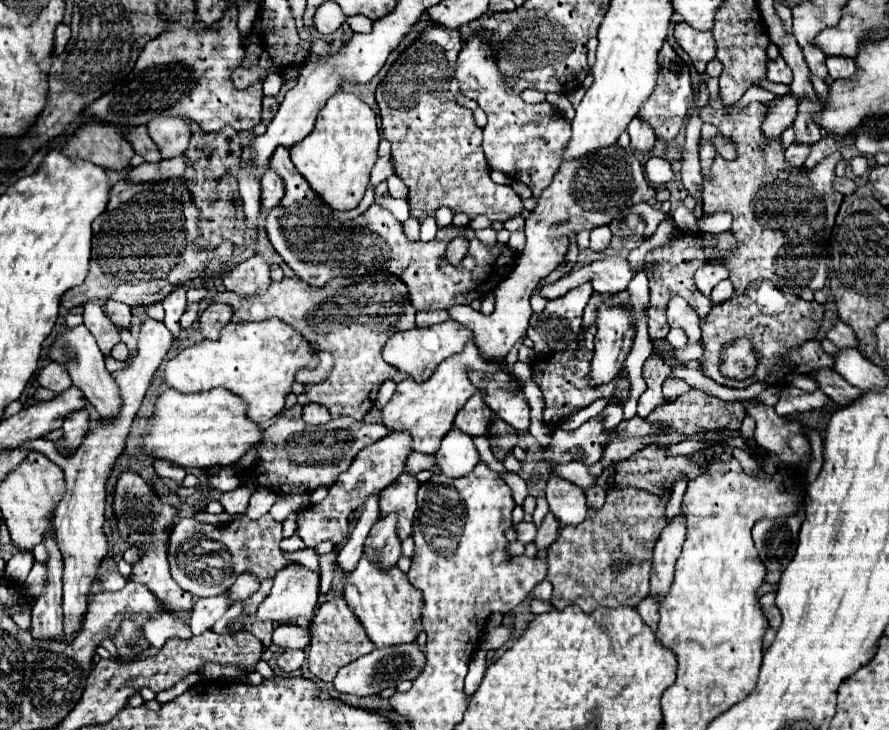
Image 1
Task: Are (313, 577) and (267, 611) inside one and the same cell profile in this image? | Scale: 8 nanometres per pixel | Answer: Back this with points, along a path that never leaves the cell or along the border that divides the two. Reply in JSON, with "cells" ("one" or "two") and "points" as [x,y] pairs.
{"cells":"one","points":[[299,596]]}

